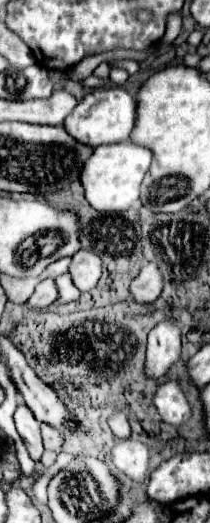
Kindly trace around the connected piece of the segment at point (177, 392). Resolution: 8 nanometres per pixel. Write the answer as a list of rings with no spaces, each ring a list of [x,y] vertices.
[[[166,381],[154,395],[154,405],[166,423],[182,425],[190,417],[190,405],[176,381]]]

